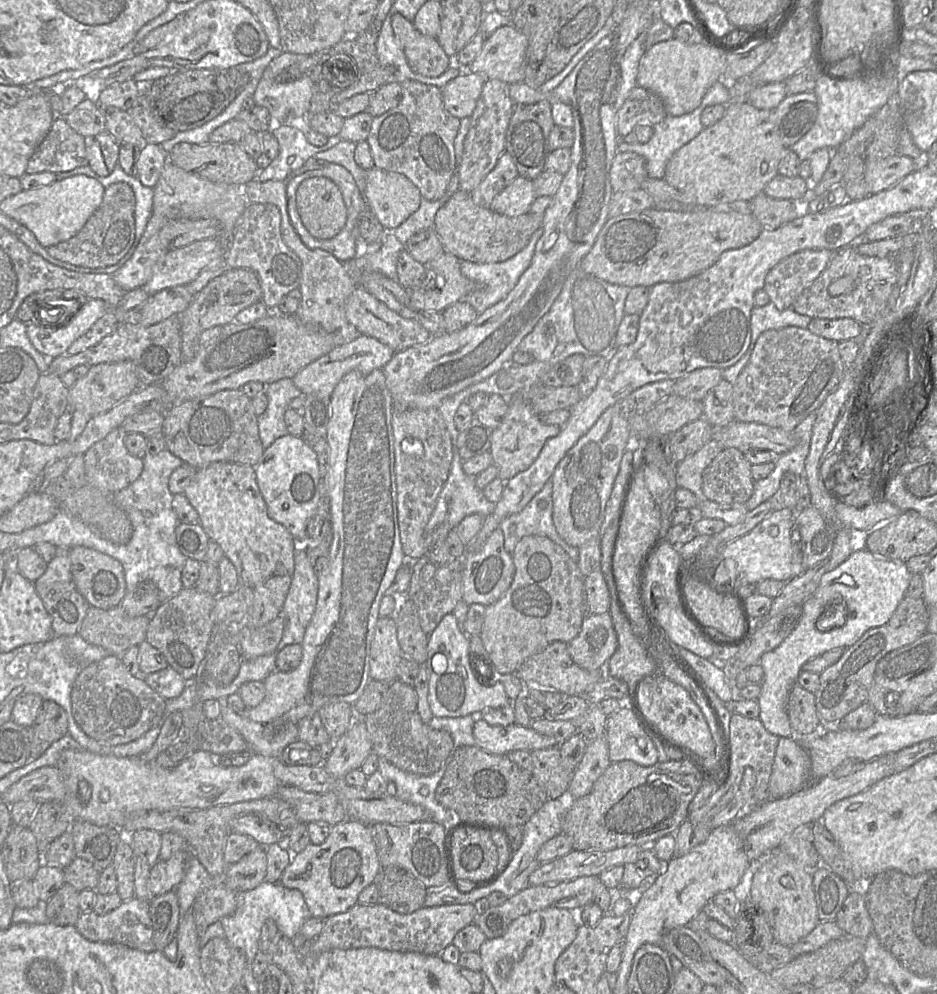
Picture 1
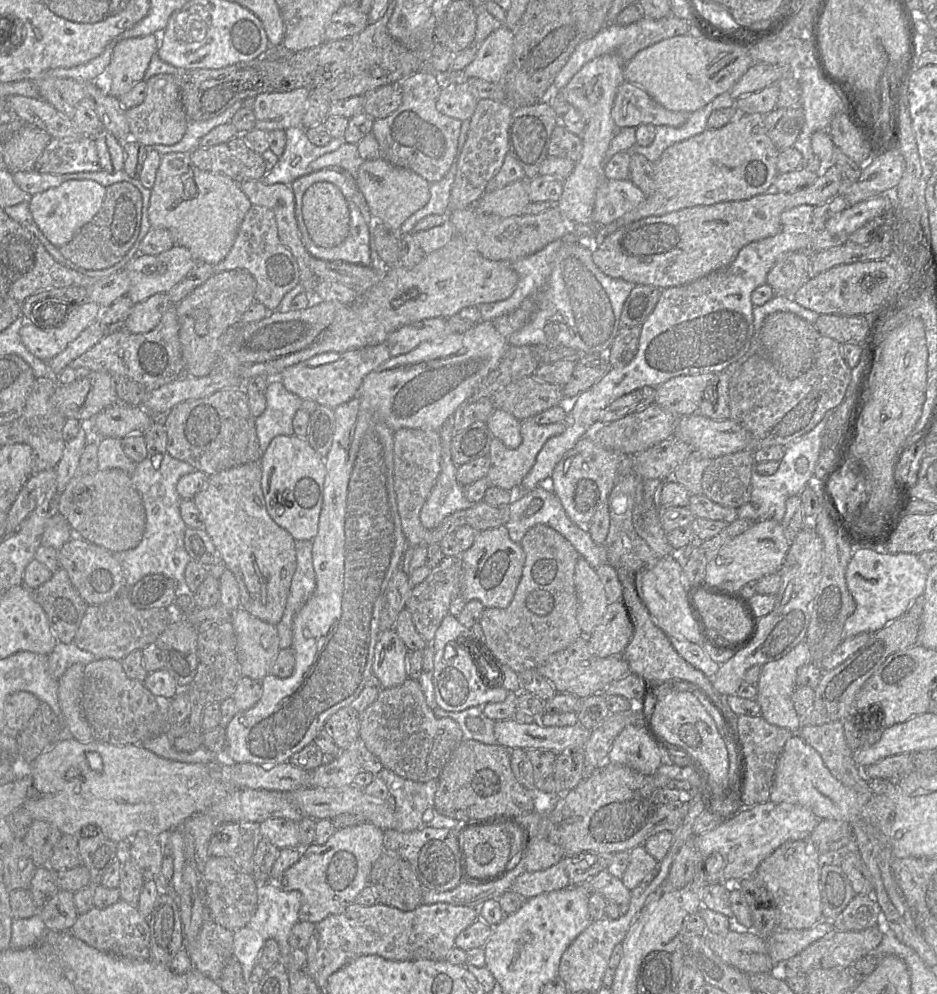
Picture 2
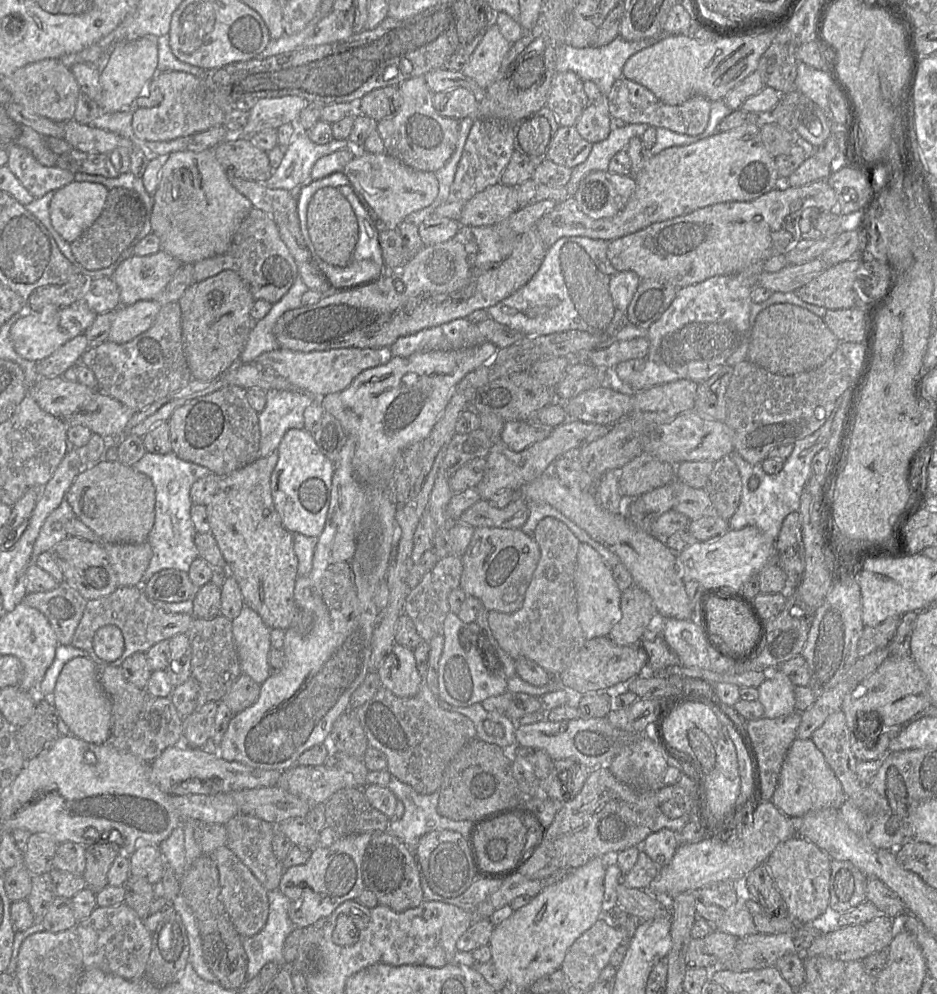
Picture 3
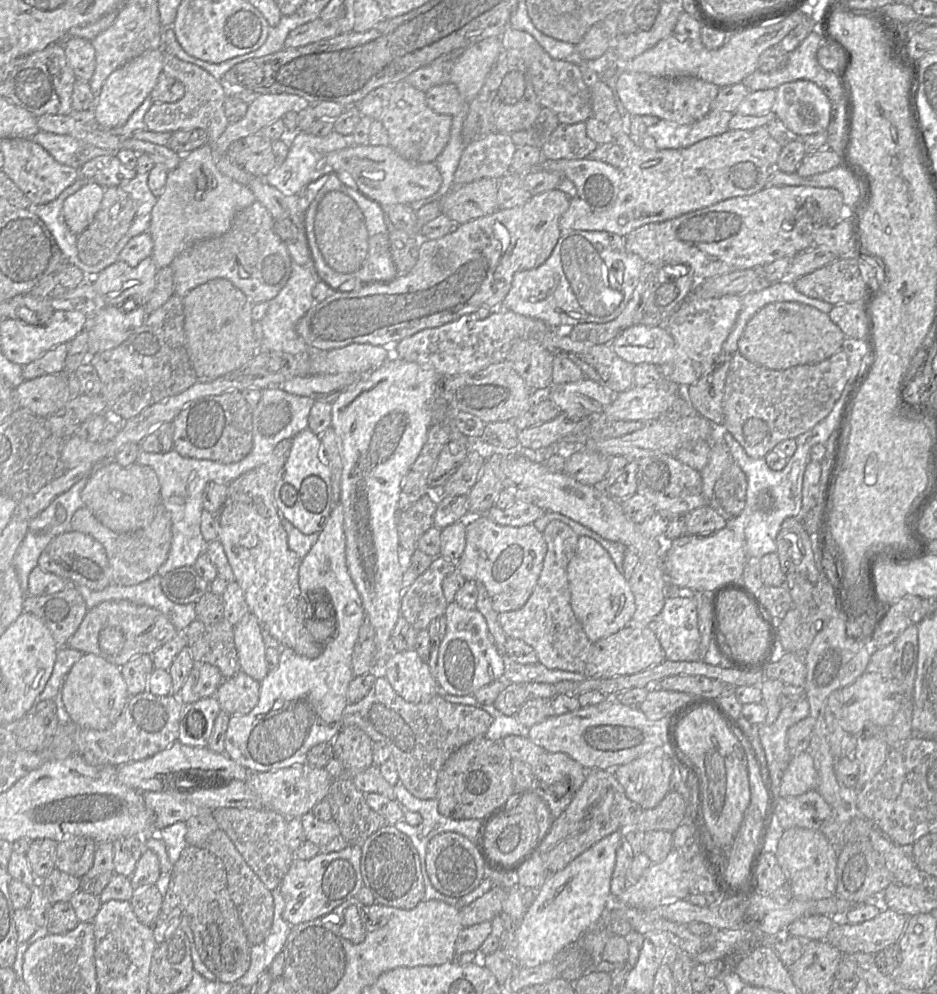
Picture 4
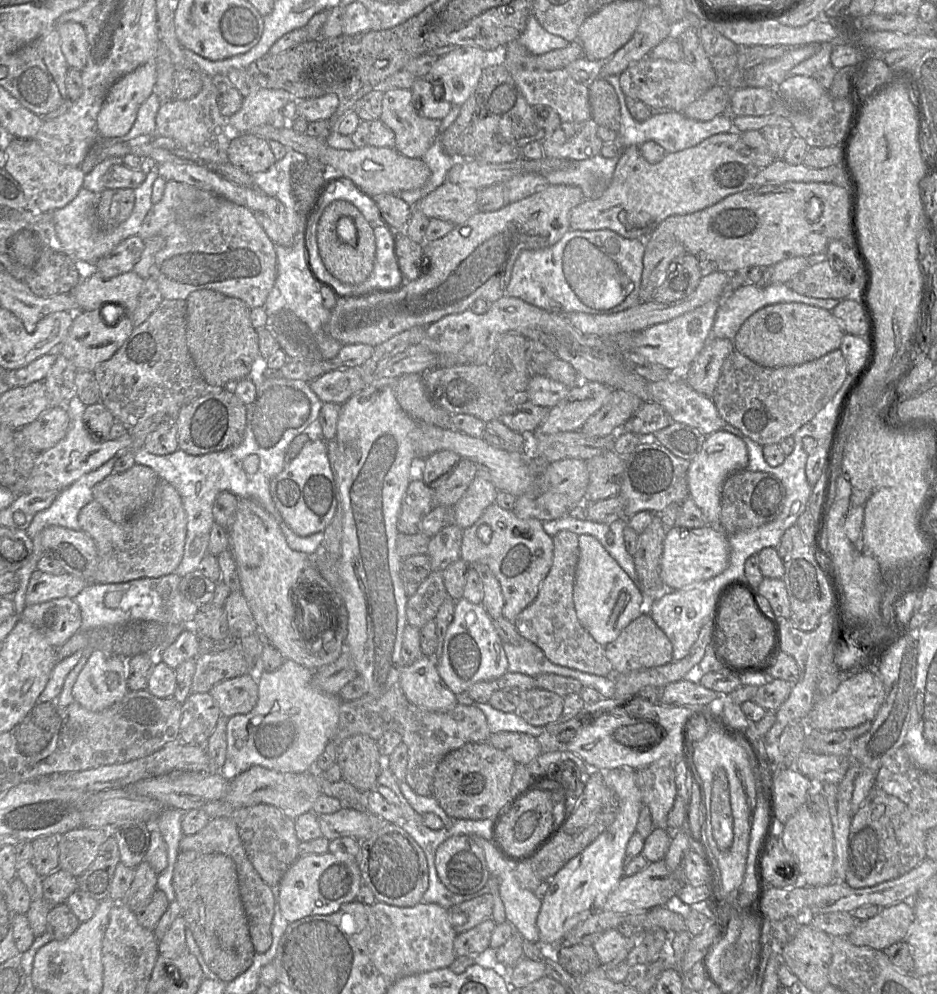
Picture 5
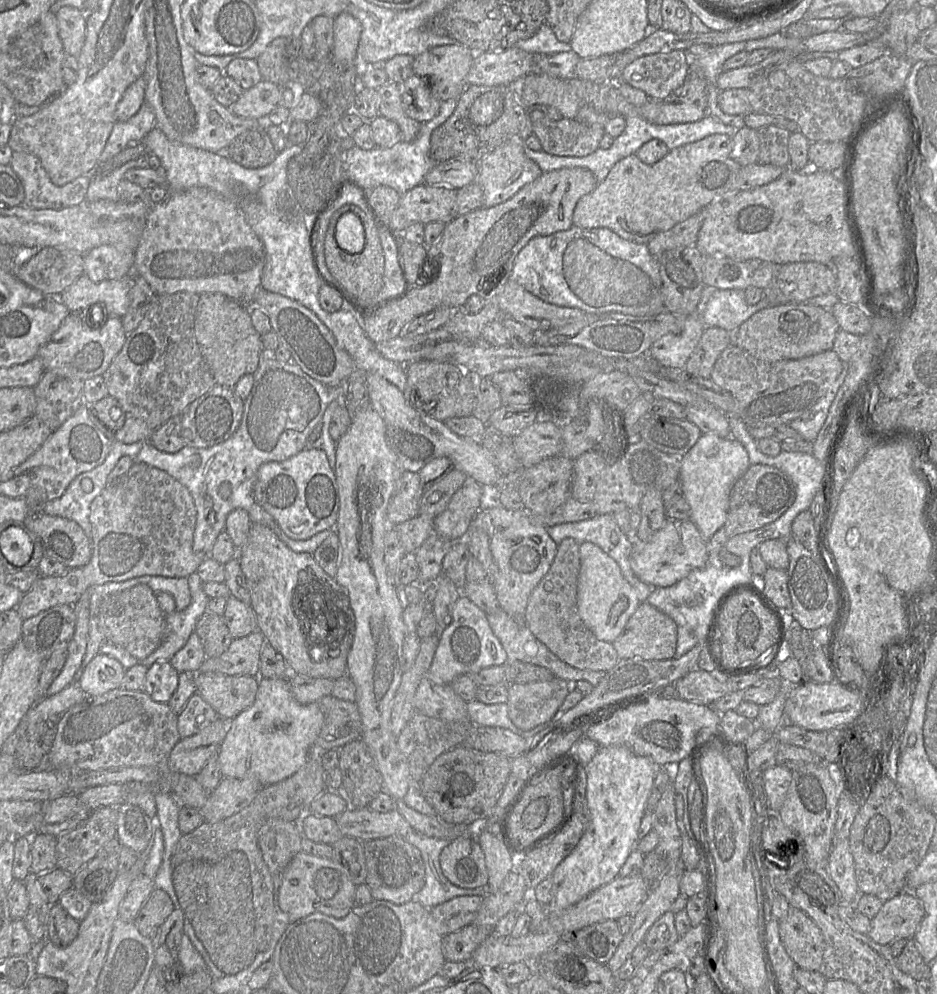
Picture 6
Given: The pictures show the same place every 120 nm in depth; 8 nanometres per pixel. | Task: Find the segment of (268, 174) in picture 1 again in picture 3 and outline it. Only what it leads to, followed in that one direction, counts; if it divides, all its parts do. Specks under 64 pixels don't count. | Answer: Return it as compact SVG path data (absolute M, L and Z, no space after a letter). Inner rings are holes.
M298 130L293 140L284 149L284 157L279 167L264 183L273 189L296 191L309 181L316 161L337 150L351 146L348 139L331 140L326 144L316 144L308 136L307 131Z

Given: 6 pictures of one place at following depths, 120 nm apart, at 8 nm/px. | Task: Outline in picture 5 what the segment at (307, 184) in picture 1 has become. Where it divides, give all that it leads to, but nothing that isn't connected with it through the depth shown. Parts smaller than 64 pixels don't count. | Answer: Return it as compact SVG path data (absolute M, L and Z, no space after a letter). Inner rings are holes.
M335 200L325 208L317 227L317 243L326 269L339 281L356 286L370 276L376 258L374 228L352 203Z

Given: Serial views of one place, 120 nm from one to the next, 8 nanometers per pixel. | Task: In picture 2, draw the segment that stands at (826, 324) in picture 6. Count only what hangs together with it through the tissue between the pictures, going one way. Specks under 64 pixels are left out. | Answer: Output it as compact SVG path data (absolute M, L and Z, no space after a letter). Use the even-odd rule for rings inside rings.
M774 312L763 321L760 329L760 346L756 353L769 360L783 377L795 379L811 367L820 335L814 324L799 316L790 312Z

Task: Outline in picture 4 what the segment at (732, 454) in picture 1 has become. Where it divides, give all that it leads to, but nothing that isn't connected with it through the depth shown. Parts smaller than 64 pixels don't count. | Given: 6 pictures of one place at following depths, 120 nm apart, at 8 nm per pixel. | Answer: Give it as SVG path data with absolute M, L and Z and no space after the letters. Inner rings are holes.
M733 462L714 485L709 505L726 521L737 517L745 507L747 477Z

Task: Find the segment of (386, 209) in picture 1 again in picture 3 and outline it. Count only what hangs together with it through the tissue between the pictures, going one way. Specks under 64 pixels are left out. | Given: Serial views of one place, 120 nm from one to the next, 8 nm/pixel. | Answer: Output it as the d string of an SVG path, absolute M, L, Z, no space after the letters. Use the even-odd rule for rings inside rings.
M358 151L342 172L388 227L397 227L412 212L429 206L439 192L434 172L413 169L387 153Z

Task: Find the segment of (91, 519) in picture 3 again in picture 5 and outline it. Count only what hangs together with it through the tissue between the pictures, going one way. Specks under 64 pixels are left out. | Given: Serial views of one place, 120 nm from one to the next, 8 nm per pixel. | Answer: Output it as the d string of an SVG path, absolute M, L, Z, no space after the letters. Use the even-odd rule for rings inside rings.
M134 464L122 473L113 472L92 488L97 501L115 523L124 523L151 501L160 478L148 466Z

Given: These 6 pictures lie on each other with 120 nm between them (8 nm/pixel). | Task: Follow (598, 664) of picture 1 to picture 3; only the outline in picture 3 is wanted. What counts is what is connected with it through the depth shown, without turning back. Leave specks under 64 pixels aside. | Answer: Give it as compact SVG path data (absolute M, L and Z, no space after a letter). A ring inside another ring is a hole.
M633 585L621 594L621 619L613 626L608 637L616 644L640 644L647 626L657 614L651 596Z

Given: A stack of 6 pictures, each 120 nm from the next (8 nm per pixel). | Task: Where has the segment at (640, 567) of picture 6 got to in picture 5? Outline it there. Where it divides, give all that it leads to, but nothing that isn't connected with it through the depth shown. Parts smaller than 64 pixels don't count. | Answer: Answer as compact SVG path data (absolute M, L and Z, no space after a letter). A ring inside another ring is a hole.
M719 522L719 527L712 527L710 525L706 525L702 528L691 528L690 529L690 528L683 528L683 527L675 526L673 528L667 529L667 531L666 531L666 535L664 538L663 551L662 551L662 555L660 558L660 578L663 582L664 586L668 590L682 589L686 586L693 585L694 583L698 583L701 581L711 579L711 578L719 575L720 573L722 573L728 567L729 553L730 553L730 550L729 550L728 536L725 532L723 532L720 529L720 522Z

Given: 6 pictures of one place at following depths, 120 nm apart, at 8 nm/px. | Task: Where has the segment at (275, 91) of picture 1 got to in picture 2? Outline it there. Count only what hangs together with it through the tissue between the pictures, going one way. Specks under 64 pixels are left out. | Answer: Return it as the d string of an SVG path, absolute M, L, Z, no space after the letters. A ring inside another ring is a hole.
M297 88L287 92L261 93L255 96L255 128L271 131L302 126L309 90Z

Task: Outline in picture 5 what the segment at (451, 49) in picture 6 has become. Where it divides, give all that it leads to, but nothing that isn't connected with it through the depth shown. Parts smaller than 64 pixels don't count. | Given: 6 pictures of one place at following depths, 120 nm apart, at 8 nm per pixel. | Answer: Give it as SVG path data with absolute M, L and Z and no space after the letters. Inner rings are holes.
M460 46L437 59L432 68L423 78L441 81L445 87L444 99L452 105L461 106L474 92L484 68L491 56L485 50L474 46Z

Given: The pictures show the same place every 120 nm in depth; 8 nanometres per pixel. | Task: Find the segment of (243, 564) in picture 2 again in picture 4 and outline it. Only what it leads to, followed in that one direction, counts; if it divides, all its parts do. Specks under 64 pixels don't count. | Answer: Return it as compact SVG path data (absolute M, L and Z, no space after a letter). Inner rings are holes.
M292 438L280 441L274 448L269 460L266 463L244 473L243 475L239 476L237 479L232 481L230 484L228 484L225 502L214 515L218 524L218 540L223 545L225 554L235 576L235 582L238 583L238 585L242 588L244 592L245 600L250 609L250 612L256 616L262 629L267 631L279 642L280 647L290 648L294 650L298 655L314 659L322 654L326 645L334 638L335 615L328 614L326 612L327 609L324 609L324 607L322 606L321 597L316 597L316 595L313 594L312 591L309 591L308 594L304 594L301 592L299 587L299 569L302 560L294 551L290 550L288 546L288 538L286 531L277 513L277 506L274 500L274 488L281 475L281 471L287 460L287 457L290 453L291 446Z

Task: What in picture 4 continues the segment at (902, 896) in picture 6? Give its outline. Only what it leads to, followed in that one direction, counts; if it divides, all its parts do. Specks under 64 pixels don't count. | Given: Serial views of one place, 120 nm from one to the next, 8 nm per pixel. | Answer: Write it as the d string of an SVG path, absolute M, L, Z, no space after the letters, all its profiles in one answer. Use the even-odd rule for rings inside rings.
M884 907L882 911L873 919L858 924L840 922L835 924L829 931L826 941L836 947L842 954L866 953L877 954L888 946L898 944L908 916Z

